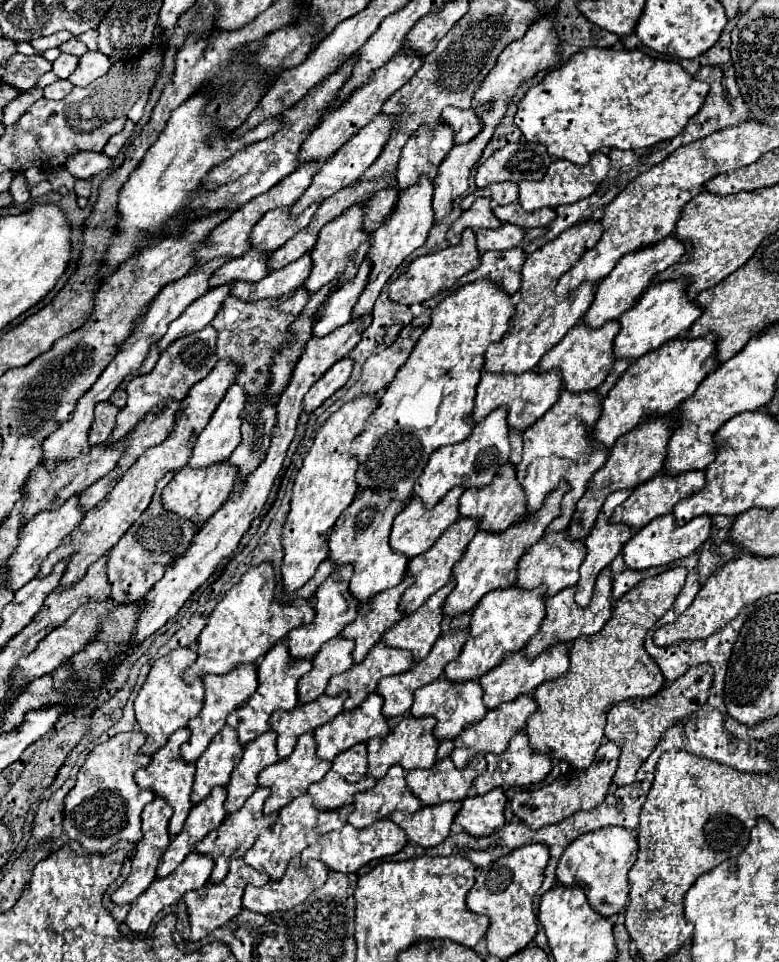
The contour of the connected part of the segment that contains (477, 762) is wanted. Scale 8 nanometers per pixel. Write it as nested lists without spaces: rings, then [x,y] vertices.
[[[484,754],[474,756],[470,764],[462,770],[458,770],[450,756],[444,760],[438,760],[428,770],[412,770],[406,774],[408,788],[414,792],[416,798],[424,806],[448,802],[448,800],[464,800],[468,796],[468,790],[474,782],[474,778],[486,770]]]

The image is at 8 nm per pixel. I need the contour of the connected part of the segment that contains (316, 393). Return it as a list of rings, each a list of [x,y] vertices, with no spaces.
[[[346,358],[346,360],[340,360],[336,362],[312,388],[310,392],[304,396],[304,412],[314,412],[324,400],[328,400],[336,390],[340,390],[348,378],[350,378],[350,372],[352,372],[352,358]]]

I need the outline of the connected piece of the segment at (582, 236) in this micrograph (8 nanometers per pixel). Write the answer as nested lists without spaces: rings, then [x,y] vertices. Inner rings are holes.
[[[582,220],[580,224],[574,224],[572,228],[564,230],[558,238],[554,238],[552,242],[544,244],[544,248],[528,256],[528,260],[522,266],[522,286],[520,286],[522,296],[520,302],[516,304],[516,314],[512,316],[510,328],[506,330],[504,338],[486,348],[484,370],[512,372],[512,374],[522,374],[526,370],[532,370],[538,364],[538,360],[554,344],[558,344],[574,324],[580,322],[580,318],[594,300],[594,284],[584,282],[582,292],[570,292],[566,298],[558,298],[554,294],[554,288],[558,284],[558,278],[564,272],[568,272],[586,250],[592,250],[596,246],[602,232],[604,226],[600,222]]]

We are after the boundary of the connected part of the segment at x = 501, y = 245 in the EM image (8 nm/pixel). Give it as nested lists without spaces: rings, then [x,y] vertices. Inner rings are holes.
[[[502,224],[496,230],[486,230],[486,228],[476,230],[478,250],[482,252],[514,248],[516,244],[520,244],[522,238],[524,238],[524,230],[520,230],[520,226],[514,226],[514,224]]]

